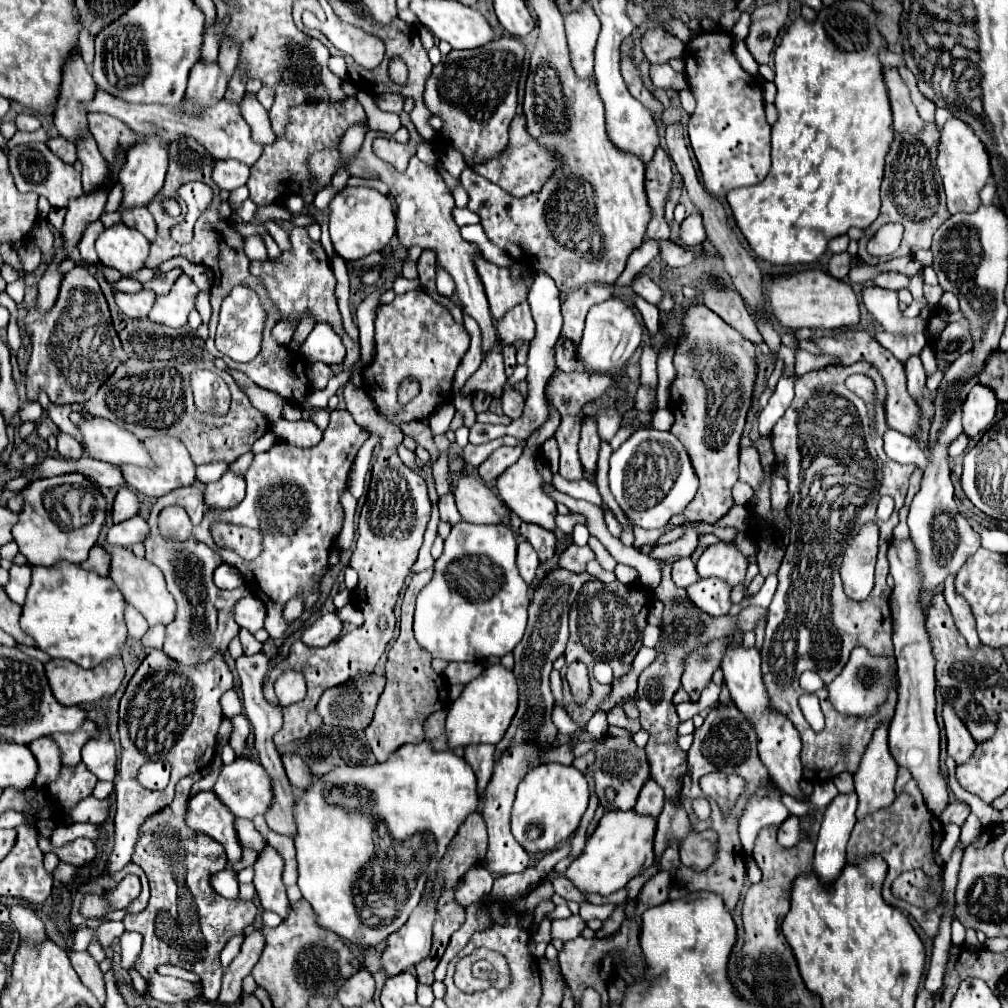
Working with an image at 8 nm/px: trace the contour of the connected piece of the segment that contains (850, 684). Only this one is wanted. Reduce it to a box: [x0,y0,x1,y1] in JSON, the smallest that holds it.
[827,648,893,716]

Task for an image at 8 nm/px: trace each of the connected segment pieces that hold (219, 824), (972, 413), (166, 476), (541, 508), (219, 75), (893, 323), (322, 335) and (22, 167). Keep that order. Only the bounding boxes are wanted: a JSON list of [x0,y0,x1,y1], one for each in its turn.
[[187,792,241,870],[963,384,999,438],[121,436,197,498],[497,448,557,530],[187,60,227,114],[863,286,925,332],[301,322,345,366],[9,142,83,208]]

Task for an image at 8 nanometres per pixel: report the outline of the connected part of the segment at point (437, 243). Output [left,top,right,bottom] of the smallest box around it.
[349,132,497,352]

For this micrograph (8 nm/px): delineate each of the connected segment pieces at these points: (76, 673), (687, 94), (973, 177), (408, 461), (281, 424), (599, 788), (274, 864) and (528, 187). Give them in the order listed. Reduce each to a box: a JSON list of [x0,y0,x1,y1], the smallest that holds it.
[[45,660,125,706],[679,90,696,116],[937,118,991,214],[397,443,420,474],[273,418,323,448],[573,736,651,810],[253,846,289,918],[475,116,561,196]]

